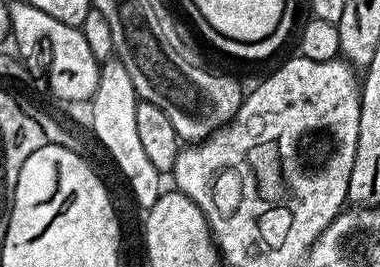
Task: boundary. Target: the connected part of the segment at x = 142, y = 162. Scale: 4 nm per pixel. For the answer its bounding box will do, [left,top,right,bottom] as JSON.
[89,56,163,210]

